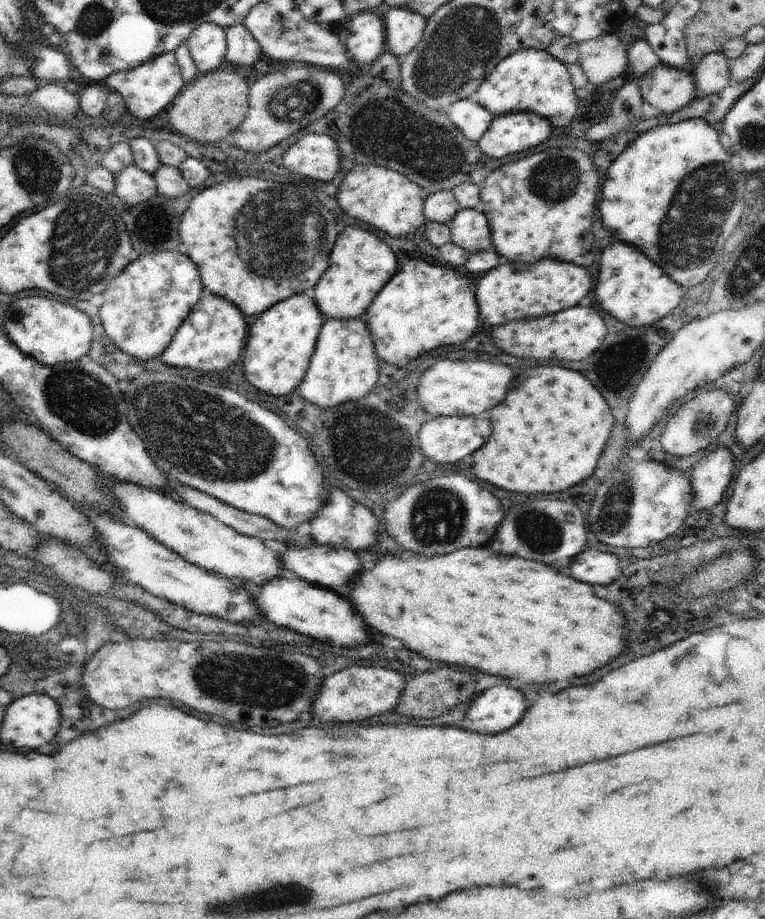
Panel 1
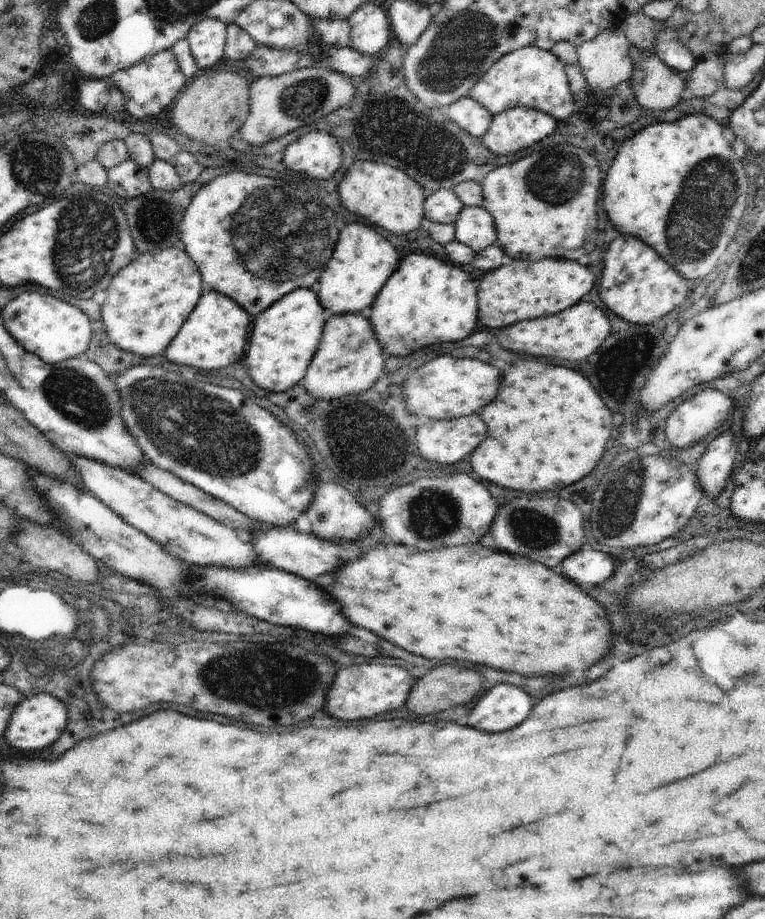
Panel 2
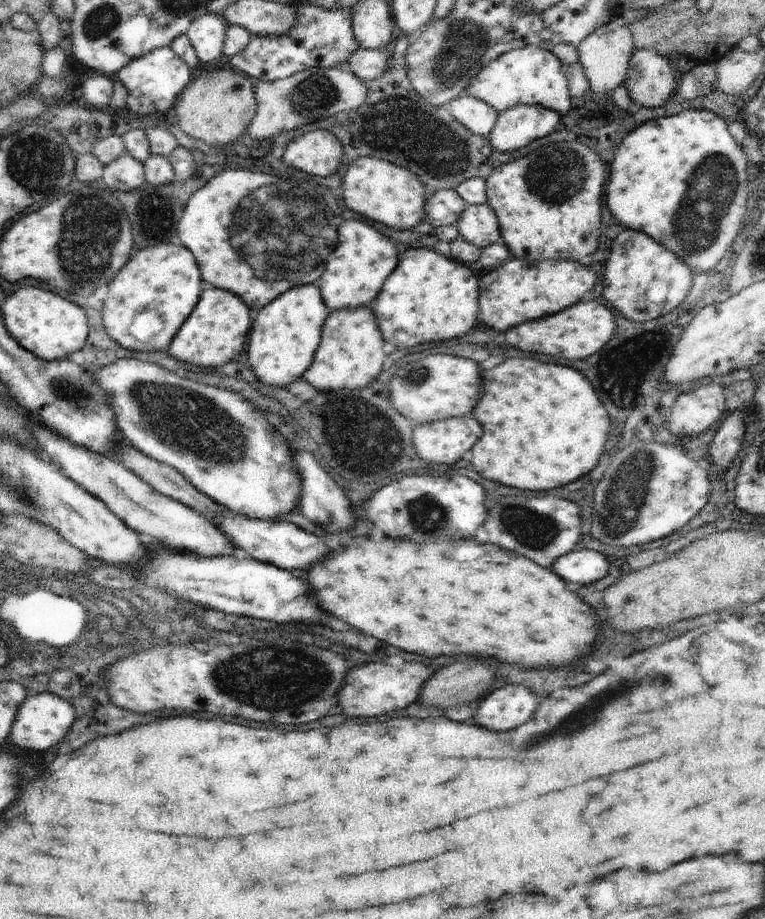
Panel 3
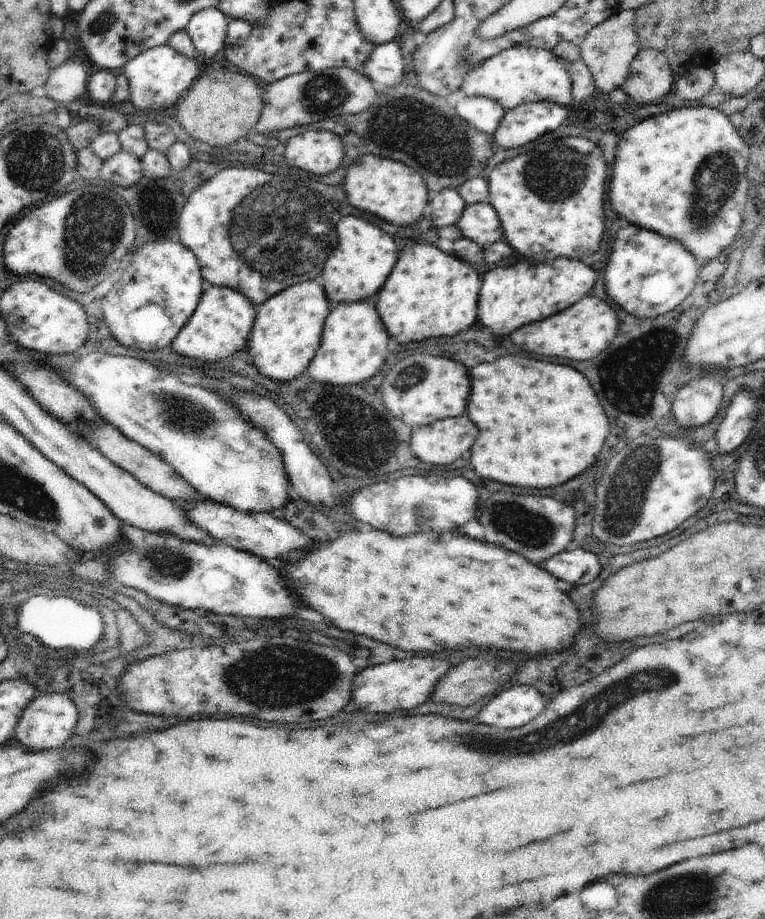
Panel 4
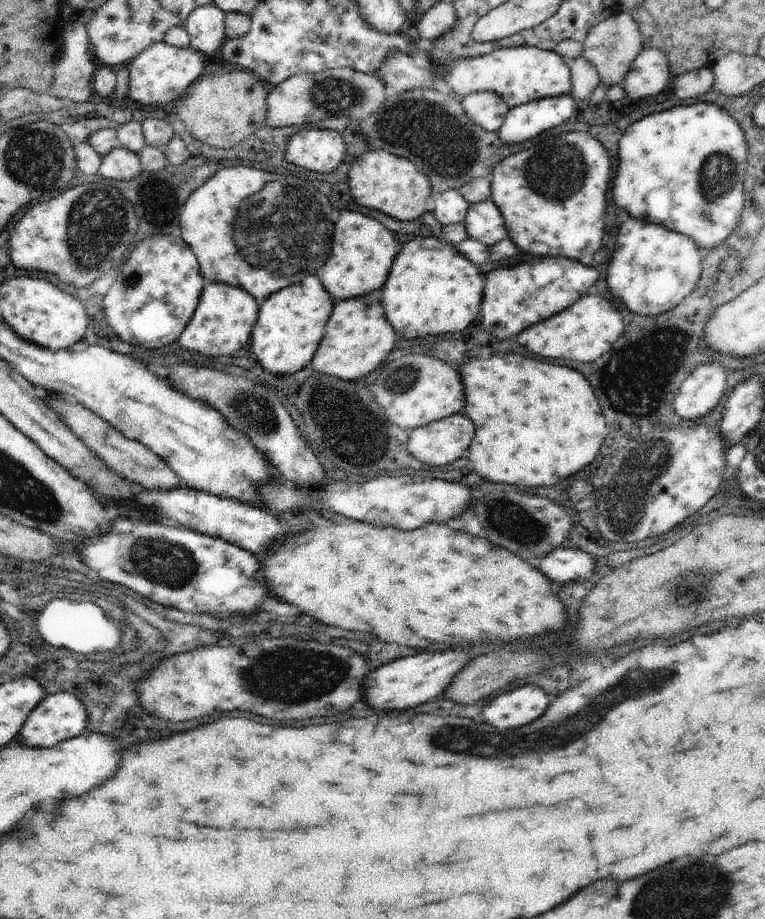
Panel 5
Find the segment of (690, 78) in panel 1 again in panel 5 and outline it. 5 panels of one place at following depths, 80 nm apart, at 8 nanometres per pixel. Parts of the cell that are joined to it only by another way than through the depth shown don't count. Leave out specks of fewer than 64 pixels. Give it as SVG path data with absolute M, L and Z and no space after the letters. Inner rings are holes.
M659 48L644 49L633 60L622 85L630 102L649 100L670 87L669 58Z

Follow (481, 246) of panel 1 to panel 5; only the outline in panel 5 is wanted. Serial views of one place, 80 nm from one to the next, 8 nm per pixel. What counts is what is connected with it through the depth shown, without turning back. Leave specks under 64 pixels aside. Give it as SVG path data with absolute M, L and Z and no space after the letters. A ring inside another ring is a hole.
M491 199L470 205L462 224L468 237L479 240L487 247L507 236L505 218Z

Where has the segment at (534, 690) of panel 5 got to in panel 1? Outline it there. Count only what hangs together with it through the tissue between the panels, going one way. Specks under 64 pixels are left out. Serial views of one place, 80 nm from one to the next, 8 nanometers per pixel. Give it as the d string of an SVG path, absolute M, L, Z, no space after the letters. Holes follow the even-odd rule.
M494 686L478 696L458 726L478 734L500 734L518 724L526 708L526 700L518 690Z

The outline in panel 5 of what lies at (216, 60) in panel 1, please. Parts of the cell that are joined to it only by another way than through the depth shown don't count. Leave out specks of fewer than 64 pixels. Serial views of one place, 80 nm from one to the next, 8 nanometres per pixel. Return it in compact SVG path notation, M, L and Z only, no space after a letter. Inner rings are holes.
M208 4L193 10L186 19L191 48L203 55L213 54L226 42L226 13L214 4Z

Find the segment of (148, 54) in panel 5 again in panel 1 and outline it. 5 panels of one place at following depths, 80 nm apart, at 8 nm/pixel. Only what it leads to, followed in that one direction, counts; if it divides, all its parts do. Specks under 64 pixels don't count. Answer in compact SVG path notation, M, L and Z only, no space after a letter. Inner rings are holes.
M175 52L160 54L156 59L144 62L133 70L114 73L102 83L108 90L118 92L124 98L126 111L142 121L150 120L162 111L168 110L174 98L177 98L186 87L182 80L182 72L179 72L176 63Z

